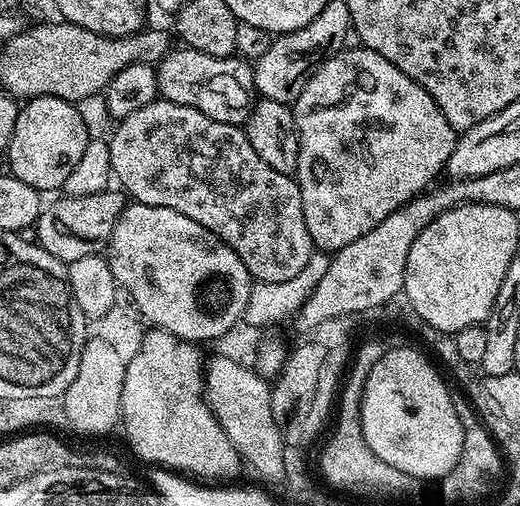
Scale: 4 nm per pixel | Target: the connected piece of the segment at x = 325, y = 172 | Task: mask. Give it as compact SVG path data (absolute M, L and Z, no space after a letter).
M344 48L319 65L293 104L299 133L293 177L301 192L305 228L316 251L334 252L353 244L410 198L424 193L446 167L457 137L435 101L405 72L377 52L351 49Z

